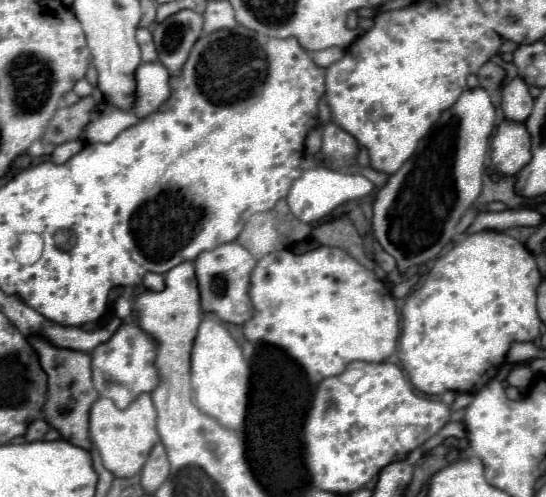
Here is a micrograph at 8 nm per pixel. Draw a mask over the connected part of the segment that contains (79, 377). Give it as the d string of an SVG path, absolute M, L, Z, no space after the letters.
M28 336L28 342L38 352L38 360L42 370L48 376L46 384L46 402L42 408L42 418L60 432L64 440L76 444L78 448L92 450L90 434L88 434L88 412L92 404L98 400L98 392L92 386L90 378L90 354L76 352L70 348L56 348L52 342L42 336Z

